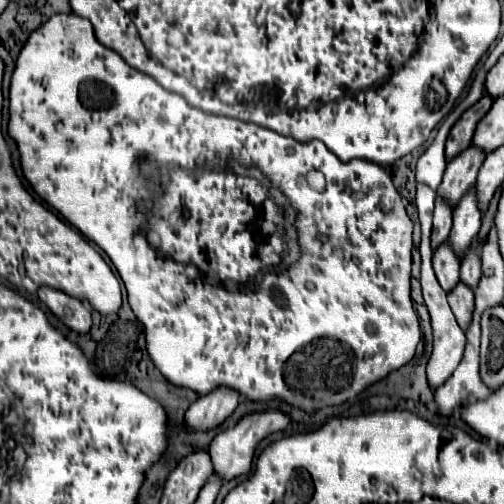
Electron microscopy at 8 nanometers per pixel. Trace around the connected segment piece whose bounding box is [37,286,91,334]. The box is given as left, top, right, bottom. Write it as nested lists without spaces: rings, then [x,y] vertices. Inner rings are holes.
[[[39,288],[39,300],[53,312],[53,316],[63,322],[69,330],[77,334],[87,334],[91,330],[91,310],[77,298],[71,298],[53,288]]]

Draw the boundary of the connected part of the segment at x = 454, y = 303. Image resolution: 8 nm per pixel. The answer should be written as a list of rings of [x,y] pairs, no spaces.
[[[459,282],[449,294],[447,294],[447,300],[449,300],[449,306],[459,322],[459,326],[465,330],[467,324],[471,322],[471,314],[473,314],[473,290]]]

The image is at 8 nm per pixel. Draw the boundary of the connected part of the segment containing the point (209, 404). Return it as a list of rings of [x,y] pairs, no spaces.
[[[219,386],[213,392],[199,396],[185,414],[189,430],[209,430],[219,426],[239,404],[241,394],[233,388]]]

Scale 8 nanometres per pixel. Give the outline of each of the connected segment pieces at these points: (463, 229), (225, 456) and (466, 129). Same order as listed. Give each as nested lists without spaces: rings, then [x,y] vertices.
[[[475,186],[469,188],[459,204],[453,208],[453,228],[449,234],[449,242],[453,248],[457,248],[457,256],[463,256],[465,248],[475,240],[481,226],[479,198],[475,194]]]
[[[269,408],[269,410],[263,410],[263,412],[253,412],[253,414],[245,414],[243,418],[237,420],[235,426],[229,426],[225,428],[223,432],[219,432],[211,446],[209,446],[209,454],[211,454],[211,460],[213,460],[213,470],[217,474],[221,474],[223,480],[231,480],[235,476],[241,476],[241,474],[247,474],[249,468],[251,468],[251,462],[253,462],[253,452],[257,448],[257,444],[269,436],[271,432],[277,432],[277,430],[285,430],[287,426],[291,424],[291,416],[287,416],[283,410],[279,408]]]
[[[485,94],[477,104],[473,104],[459,120],[457,124],[451,128],[449,138],[447,138],[447,160],[451,160],[453,156],[457,156],[459,152],[463,152],[465,148],[469,148],[473,144],[473,134],[477,128],[477,122],[489,112],[491,104],[493,104],[493,96]]]

